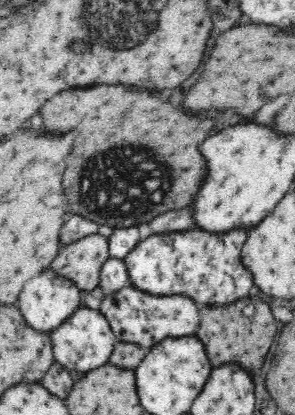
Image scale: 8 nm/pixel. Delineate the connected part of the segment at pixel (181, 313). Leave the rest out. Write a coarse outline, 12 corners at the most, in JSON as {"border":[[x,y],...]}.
{"border":[[131,282],[99,310],[118,342],[146,350],[196,335],[200,305]]}

